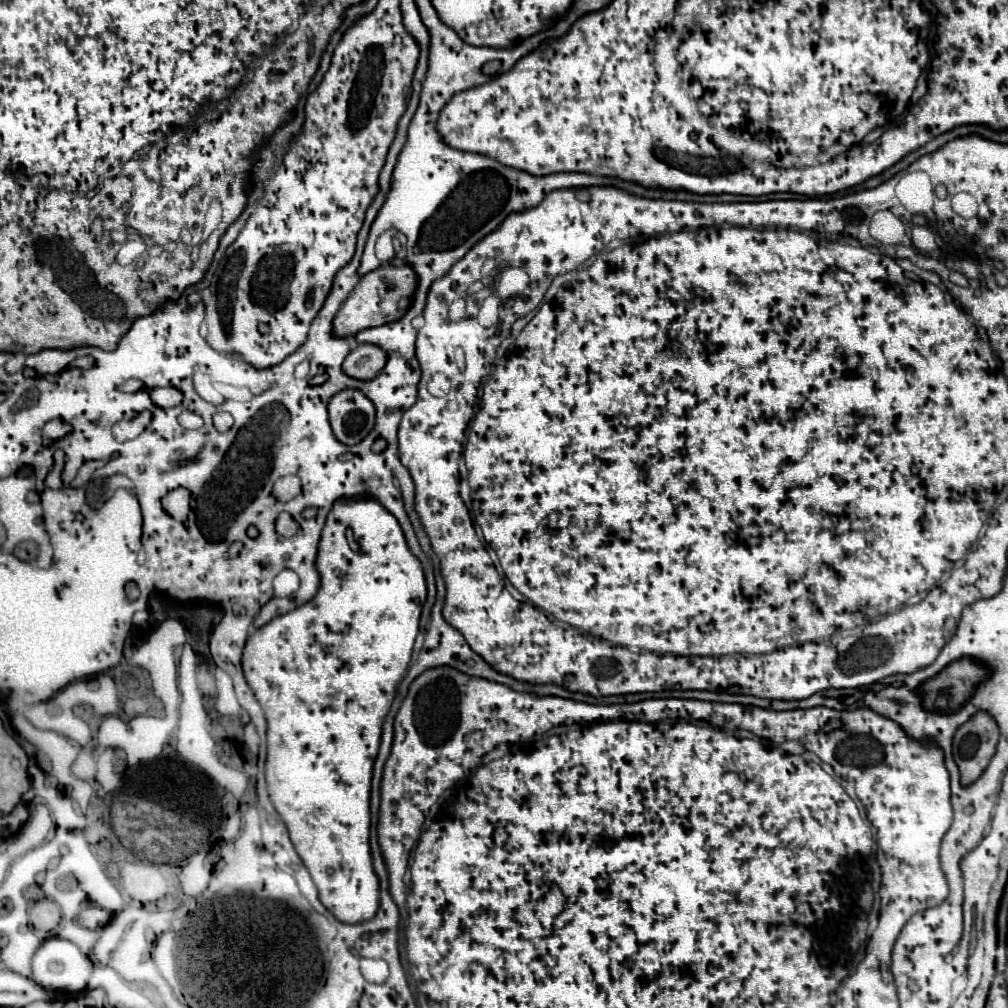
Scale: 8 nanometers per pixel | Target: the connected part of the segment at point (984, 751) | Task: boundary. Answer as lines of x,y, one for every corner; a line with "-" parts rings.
975,713
965,721
953,739
953,757
961,771
961,783
973,783
989,765
999,741
997,721
985,713

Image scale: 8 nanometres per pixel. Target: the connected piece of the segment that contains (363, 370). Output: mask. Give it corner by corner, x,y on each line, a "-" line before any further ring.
371,343
355,347
343,361
343,371
355,379
373,379
387,363
387,353

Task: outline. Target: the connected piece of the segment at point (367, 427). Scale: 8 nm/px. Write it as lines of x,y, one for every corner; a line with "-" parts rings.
343,389
329,401
329,421
341,443
355,445
373,429
375,407
359,389

